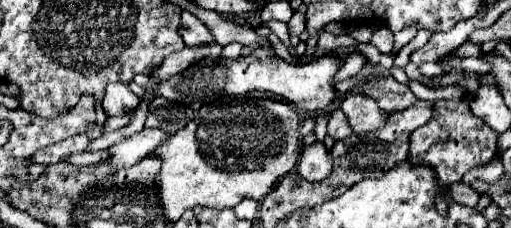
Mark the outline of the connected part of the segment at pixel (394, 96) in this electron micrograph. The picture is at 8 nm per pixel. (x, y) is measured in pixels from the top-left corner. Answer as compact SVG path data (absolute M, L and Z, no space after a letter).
M391 75L369 77L363 83L361 91L363 95L373 97L379 109L383 109L385 113L395 113L413 105L413 93L409 91L409 87L403 83L397 83Z

